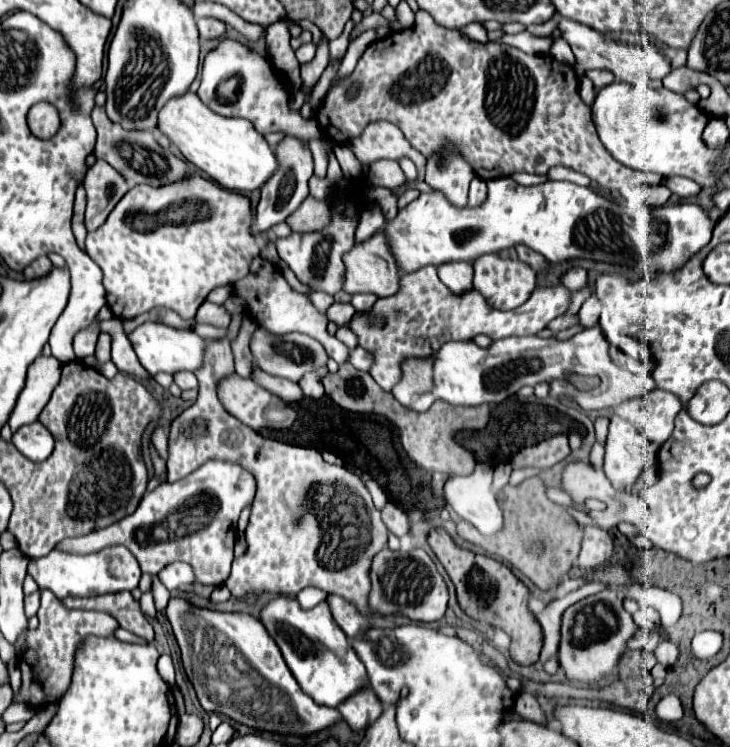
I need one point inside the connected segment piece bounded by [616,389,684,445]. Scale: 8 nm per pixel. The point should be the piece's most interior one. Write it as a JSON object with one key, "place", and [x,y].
{"place":[653,413]}

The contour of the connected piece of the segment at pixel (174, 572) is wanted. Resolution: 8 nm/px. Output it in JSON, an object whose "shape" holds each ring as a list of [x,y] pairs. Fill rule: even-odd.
{"shape":[[[170,563],[160,571],[160,581],[164,583],[164,587],[168,591],[174,591],[174,589],[182,589],[182,587],[188,587],[188,585],[196,583],[196,577],[194,577],[190,565]]]}

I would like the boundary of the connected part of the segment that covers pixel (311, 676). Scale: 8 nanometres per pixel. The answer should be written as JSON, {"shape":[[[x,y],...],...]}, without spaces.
{"shape":[[[274,597],[262,607],[262,625],[282,651],[300,689],[314,701],[336,707],[342,699],[350,697],[350,693],[368,685],[366,669],[348,643],[346,633],[334,621],[326,601],[312,609],[302,609],[294,597]]]}

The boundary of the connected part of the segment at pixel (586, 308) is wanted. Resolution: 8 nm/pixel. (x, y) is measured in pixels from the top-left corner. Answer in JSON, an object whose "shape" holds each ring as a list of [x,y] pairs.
{"shape":[[[590,295],[582,303],[582,307],[578,311],[578,319],[584,327],[594,327],[594,325],[598,325],[598,317],[600,317],[600,301],[596,295]]]}

